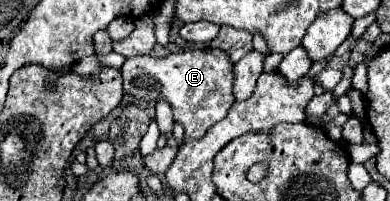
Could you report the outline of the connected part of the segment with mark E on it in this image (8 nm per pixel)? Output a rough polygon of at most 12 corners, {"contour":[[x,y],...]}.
{"contour":[[222,49],[132,57],[124,93],[166,99],[186,139],[222,121],[234,63]]}

